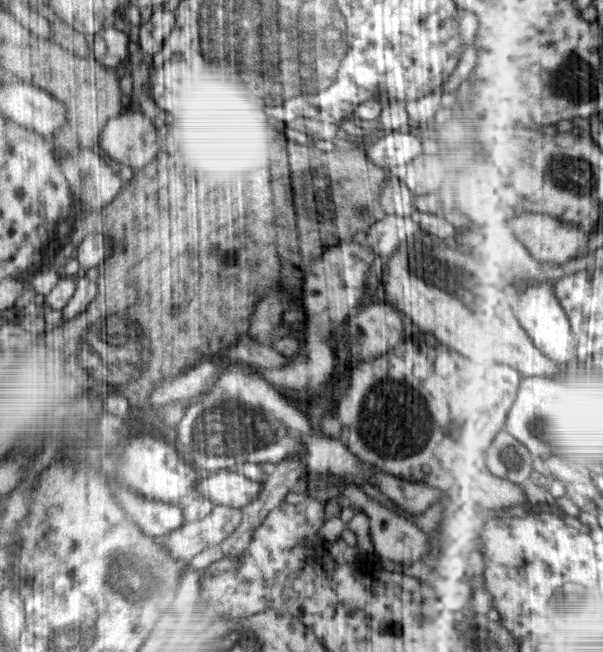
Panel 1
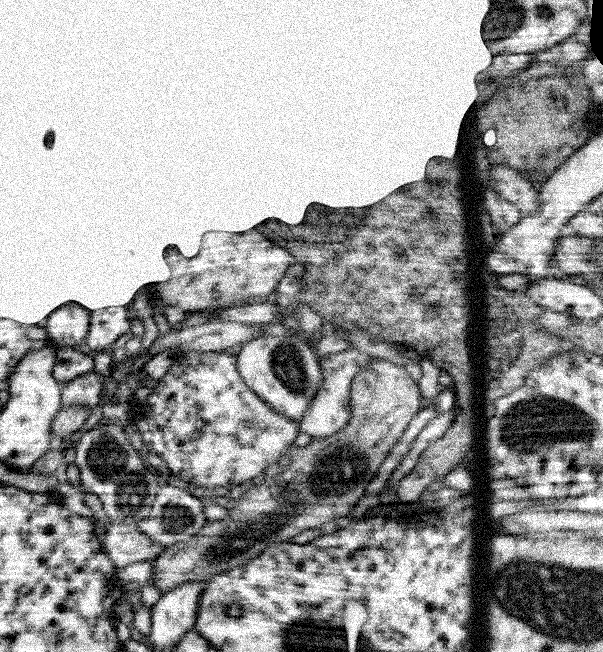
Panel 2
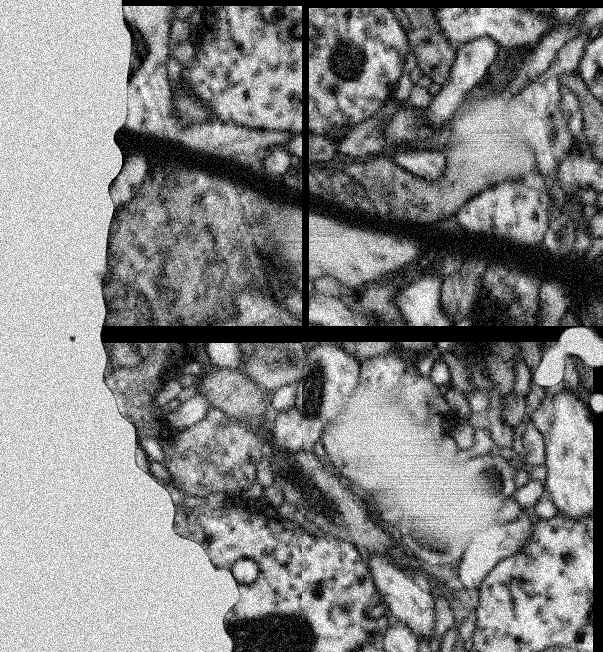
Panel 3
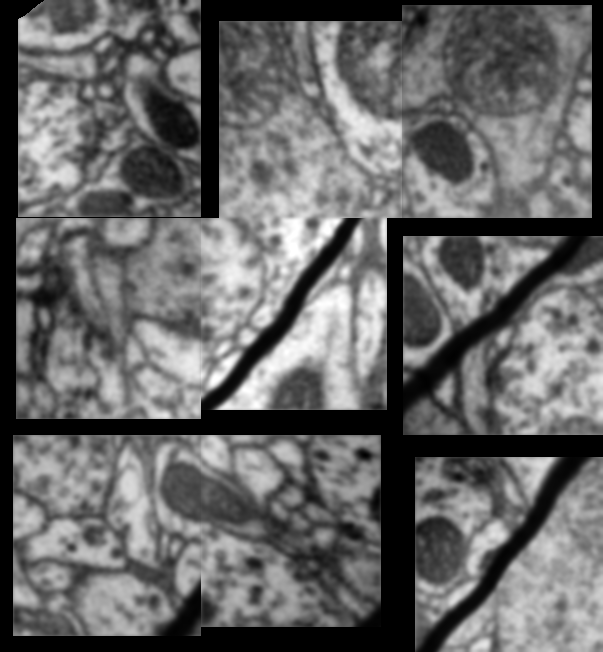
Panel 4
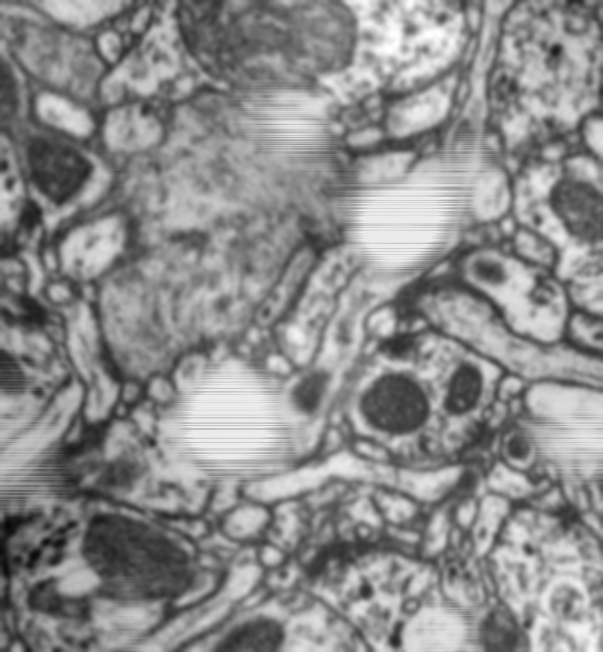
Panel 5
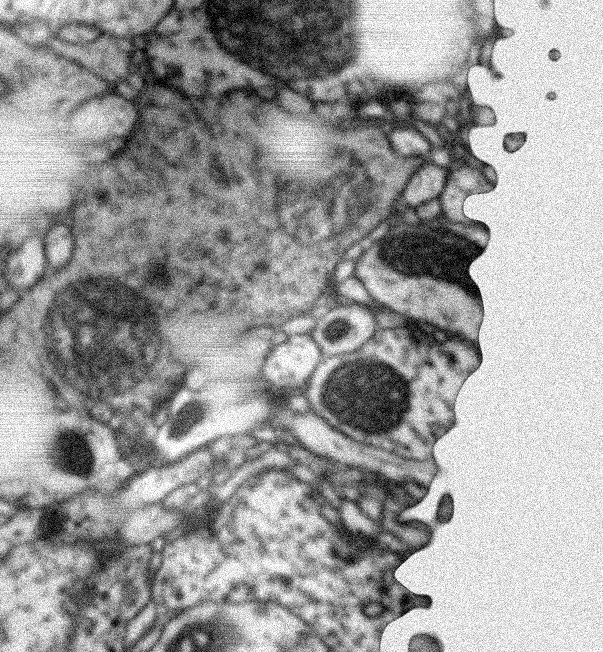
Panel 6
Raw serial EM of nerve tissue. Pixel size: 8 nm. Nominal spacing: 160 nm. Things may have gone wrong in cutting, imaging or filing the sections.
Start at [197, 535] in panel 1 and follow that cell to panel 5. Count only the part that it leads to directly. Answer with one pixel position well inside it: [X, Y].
[248, 522]

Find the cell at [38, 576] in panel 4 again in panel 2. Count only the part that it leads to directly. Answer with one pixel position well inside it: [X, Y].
[107, 323]

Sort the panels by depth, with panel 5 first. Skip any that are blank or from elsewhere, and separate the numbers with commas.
5, 1, 6, 4, 2, 3

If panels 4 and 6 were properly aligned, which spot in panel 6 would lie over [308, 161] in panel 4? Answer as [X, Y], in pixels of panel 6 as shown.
[214, 141]

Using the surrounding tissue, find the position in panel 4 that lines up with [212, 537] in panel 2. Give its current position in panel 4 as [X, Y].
[249, 503]

